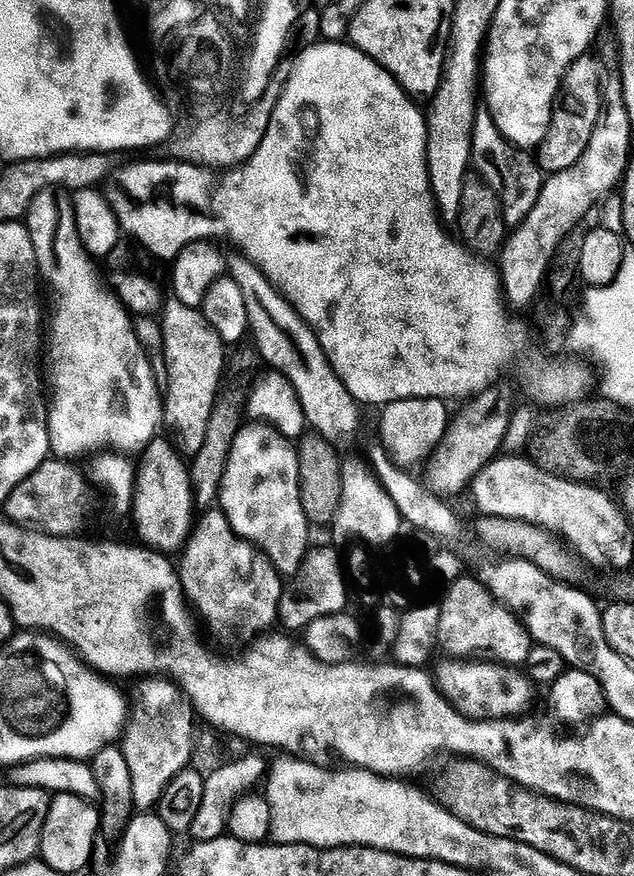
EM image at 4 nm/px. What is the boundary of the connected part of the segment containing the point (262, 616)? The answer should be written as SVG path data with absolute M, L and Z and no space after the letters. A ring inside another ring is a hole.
M210 510L203 516L187 541L180 562L178 560L181 586L187 603L193 609L196 607L217 642L224 648L244 650L277 626L285 581L256 545L234 531L224 512Z

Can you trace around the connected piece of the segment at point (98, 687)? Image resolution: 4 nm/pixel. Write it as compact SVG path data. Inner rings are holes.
M47 633L38 634L40 652L48 659L54 660L60 668L68 671L72 679L72 712L71 721L64 730L64 740L76 744L76 748L68 748L68 760L89 761L104 747L113 745L123 735L127 717L128 702L121 692L103 675L96 673L74 653L66 644Z

